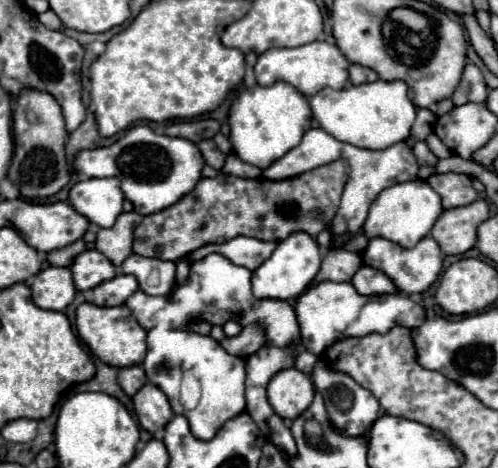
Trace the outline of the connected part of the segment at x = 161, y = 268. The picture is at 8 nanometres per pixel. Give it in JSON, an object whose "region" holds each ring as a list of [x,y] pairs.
{"region":[[[132,254],[122,264],[122,274],[136,276],[138,286],[150,296],[168,296],[168,292],[176,286],[176,264],[158,258]]]}

